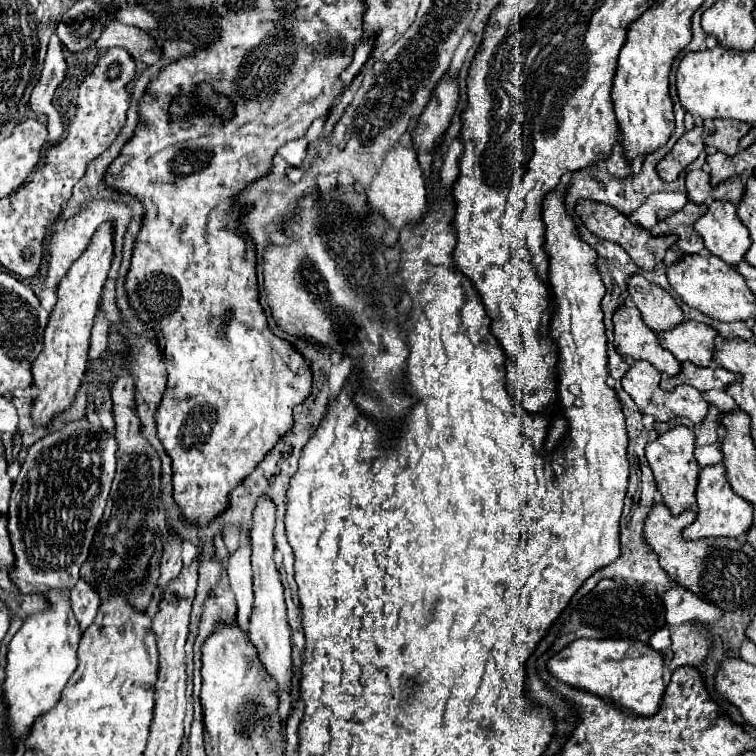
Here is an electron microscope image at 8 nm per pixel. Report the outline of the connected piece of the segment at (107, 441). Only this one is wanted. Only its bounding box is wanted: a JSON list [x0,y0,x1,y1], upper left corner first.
[9,420,117,594]

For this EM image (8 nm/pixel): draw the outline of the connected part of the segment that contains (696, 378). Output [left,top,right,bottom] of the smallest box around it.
[661,362,739,392]

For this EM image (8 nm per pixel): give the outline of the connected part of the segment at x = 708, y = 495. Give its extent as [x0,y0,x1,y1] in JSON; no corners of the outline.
[683,464,753,540]

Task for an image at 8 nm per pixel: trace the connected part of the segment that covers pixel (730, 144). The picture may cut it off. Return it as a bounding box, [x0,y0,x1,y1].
[705,120,751,156]

